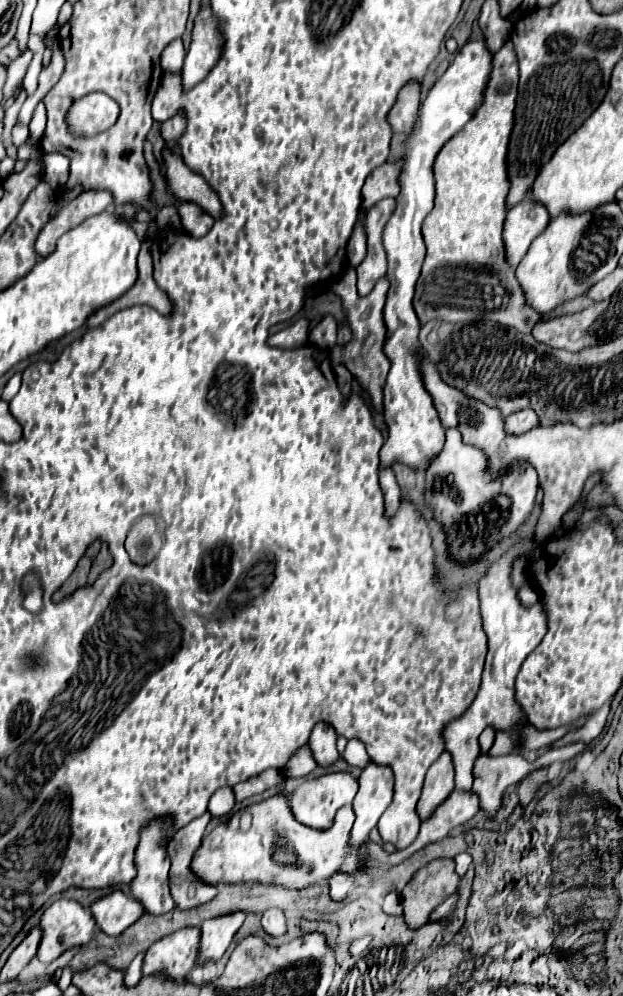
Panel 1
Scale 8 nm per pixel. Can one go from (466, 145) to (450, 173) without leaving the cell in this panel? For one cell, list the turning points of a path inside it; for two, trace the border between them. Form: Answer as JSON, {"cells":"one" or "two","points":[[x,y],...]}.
{"cells":"one","points":[[454,157]]}

